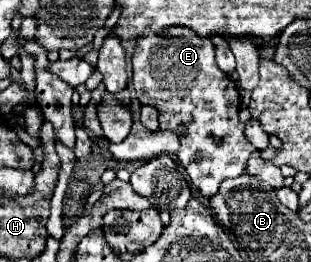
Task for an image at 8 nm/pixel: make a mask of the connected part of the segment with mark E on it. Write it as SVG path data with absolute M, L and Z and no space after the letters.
M172 26L164 34L146 30L136 40L132 68L138 100L160 112L160 130L172 130L180 138L176 158L200 194L210 198L224 180L244 174L252 152L238 120L240 94L232 78L218 68L210 38L200 38L184 26Z

